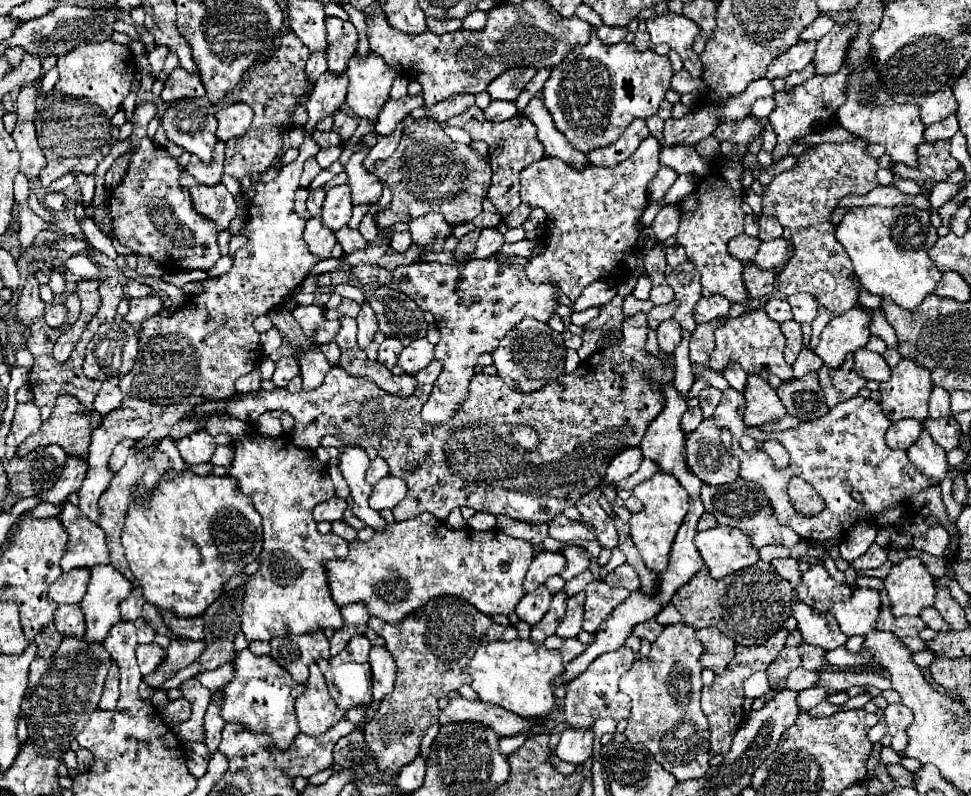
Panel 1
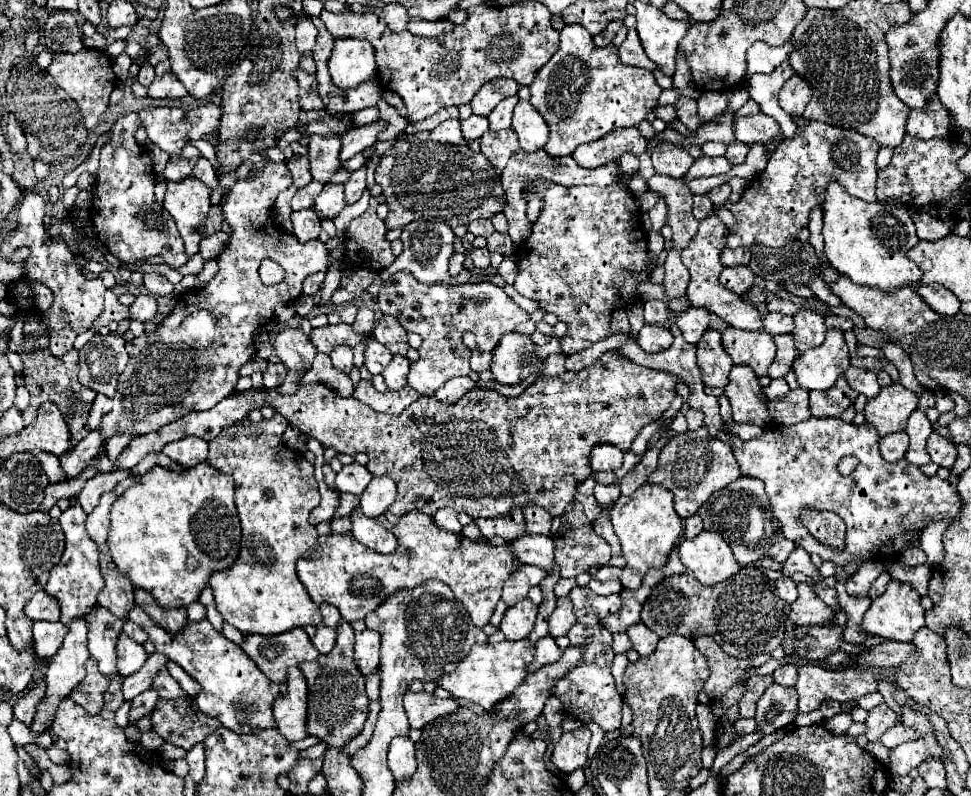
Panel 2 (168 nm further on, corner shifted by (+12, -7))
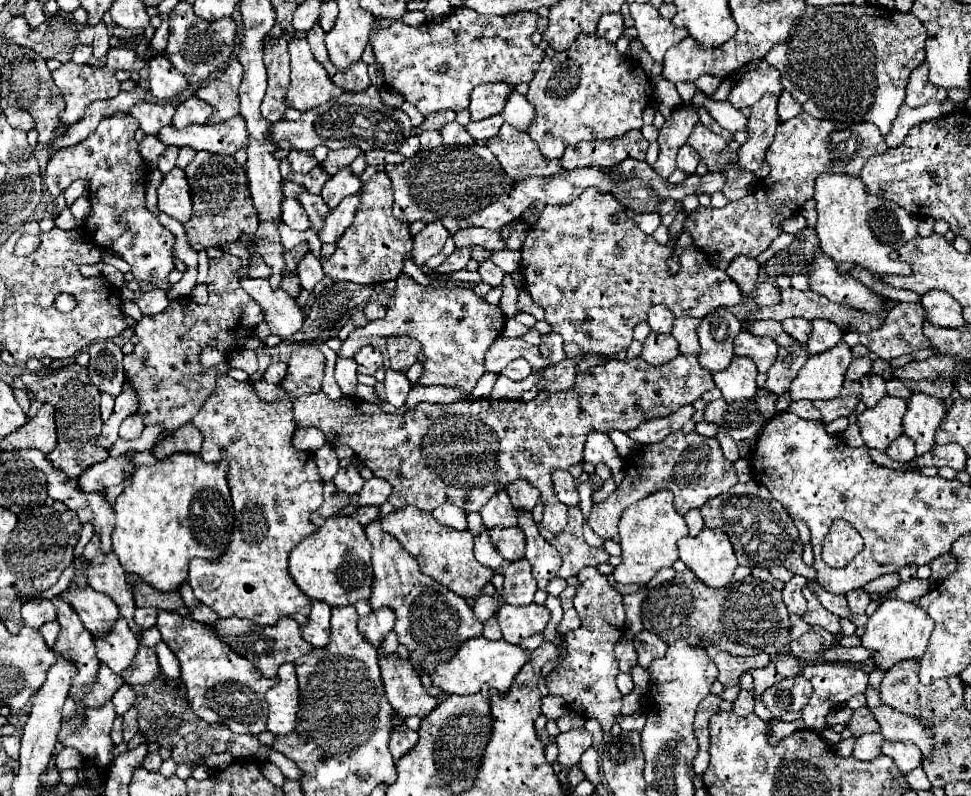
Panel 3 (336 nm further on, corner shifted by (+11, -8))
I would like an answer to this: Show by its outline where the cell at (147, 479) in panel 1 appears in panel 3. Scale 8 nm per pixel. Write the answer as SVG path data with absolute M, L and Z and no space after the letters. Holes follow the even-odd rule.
M97 535L91 539L91 543L83 551L83 559L87 561L87 583L109 595L117 607L121 617L127 619L131 627L135 627L135 635L141 637L141 627L137 623L133 625L133 611L135 611L135 599L133 599L133 589L125 581L125 571L117 559L117 555L101 555Z

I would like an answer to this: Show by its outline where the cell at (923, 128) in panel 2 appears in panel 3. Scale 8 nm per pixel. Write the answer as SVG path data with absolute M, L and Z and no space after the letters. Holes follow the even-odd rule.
M925 63L917 69L913 69L913 75L911 75L911 81L907 87L907 97L905 97L905 103L909 107L921 107L925 103L947 99L947 89L931 85L927 79L927 73L929 73L929 67Z

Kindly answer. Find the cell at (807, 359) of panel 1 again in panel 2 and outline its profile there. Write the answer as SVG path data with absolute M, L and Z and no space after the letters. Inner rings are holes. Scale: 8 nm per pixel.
M776 378L776 380L772 380L770 382L770 386L766 386L764 388L764 396L766 396L766 400L772 400L772 398L780 398L780 396L784 396L784 394L788 394L788 384L786 384L786 380L784 378Z

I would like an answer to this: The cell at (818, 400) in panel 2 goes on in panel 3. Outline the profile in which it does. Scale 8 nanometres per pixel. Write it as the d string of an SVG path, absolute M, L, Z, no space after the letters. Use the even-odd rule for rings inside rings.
M845 381L843 391L837 399L833 401L815 401L815 407L821 411L823 421L831 423L839 417L847 417L849 413L855 411L855 405L859 403L861 397L861 383L859 381Z

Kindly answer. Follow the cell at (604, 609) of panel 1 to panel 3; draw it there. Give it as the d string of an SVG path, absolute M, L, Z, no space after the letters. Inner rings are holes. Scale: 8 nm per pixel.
M585 567L577 573L577 595L575 609L581 617L581 627L563 635L567 643L567 655L561 661L559 669L549 673L547 689L553 695L561 695L565 705L583 715L593 717L601 723L603 731L609 731L615 723L615 717L621 711L621 693L615 687L615 677L619 675L619 663L613 653L615 643L623 637L625 629L625 609L623 595L615 591L607 577L601 575L595 567Z

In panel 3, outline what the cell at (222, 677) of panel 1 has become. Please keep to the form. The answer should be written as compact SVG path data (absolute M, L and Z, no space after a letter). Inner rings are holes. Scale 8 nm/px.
M159 641L155 645L155 651L157 651L157 659L159 659L159 667L165 675L169 675L169 679L179 679L181 677L181 671L179 671L179 663L177 663L177 657L173 655L173 651L169 651L169 647Z

